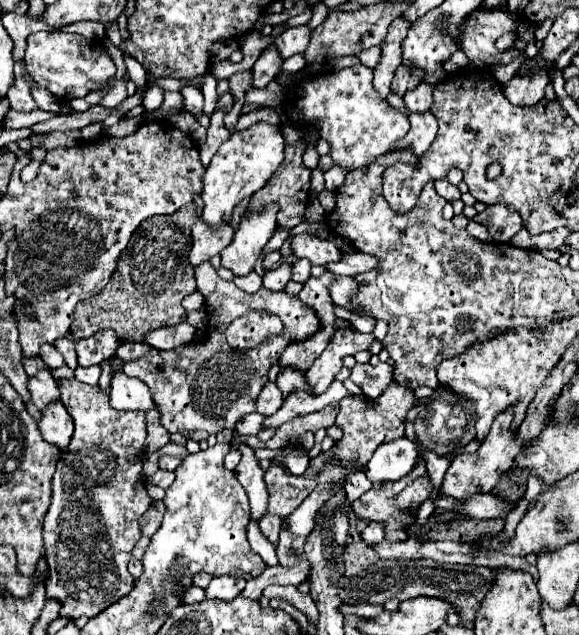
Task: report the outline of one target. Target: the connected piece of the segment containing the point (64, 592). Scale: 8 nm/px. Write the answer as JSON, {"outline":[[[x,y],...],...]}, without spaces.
{"outline":[[[73,377],[73,379],[61,379],[59,381],[59,389],[61,389],[61,401],[63,401],[65,409],[69,411],[69,415],[73,417],[75,433],[73,433],[73,439],[71,439],[67,451],[63,451],[61,457],[59,457],[59,461],[57,461],[57,471],[53,475],[53,497],[51,497],[51,505],[49,505],[49,511],[45,515],[45,523],[43,523],[45,557],[47,557],[47,563],[49,563],[49,579],[47,579],[45,587],[47,587],[47,597],[55,597],[55,599],[59,599],[63,603],[61,617],[79,619],[81,615],[85,615],[85,617],[99,615],[99,611],[103,611],[105,607],[109,607],[111,603],[115,603],[119,597],[127,595],[131,591],[131,587],[133,587],[133,575],[127,571],[127,563],[131,559],[131,551],[133,551],[135,543],[141,537],[139,517],[151,507],[151,497],[147,495],[143,479],[141,479],[141,465],[143,465],[143,453],[145,453],[147,427],[145,427],[145,413],[143,411],[117,411],[117,409],[113,409],[109,405],[110,387],[107,388],[107,391],[99,391],[97,385],[91,387],[91,385],[81,383],[81,381],[77,381]]]}

